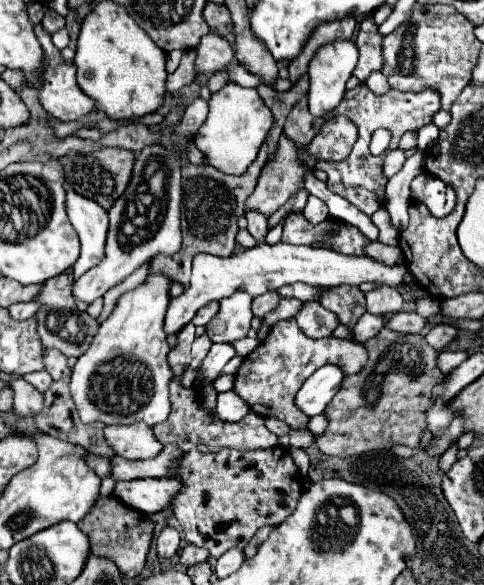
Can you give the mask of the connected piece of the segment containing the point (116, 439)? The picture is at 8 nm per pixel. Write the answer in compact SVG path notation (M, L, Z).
M146 423L110 425L104 429L104 437L110 441L116 455L124 459L154 459L162 451L162 443Z

